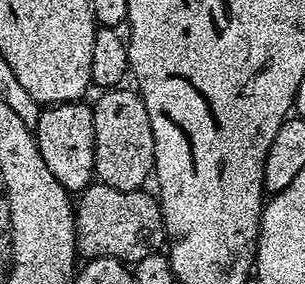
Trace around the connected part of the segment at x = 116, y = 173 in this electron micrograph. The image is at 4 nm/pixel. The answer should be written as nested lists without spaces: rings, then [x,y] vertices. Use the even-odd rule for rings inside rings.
[[[118,86],[102,91],[97,101],[92,101],[93,121],[95,122],[95,176],[107,186],[115,186],[115,190],[141,190],[150,183],[154,175],[155,138],[151,134],[151,118],[147,118],[147,106],[141,93],[132,87]]]

